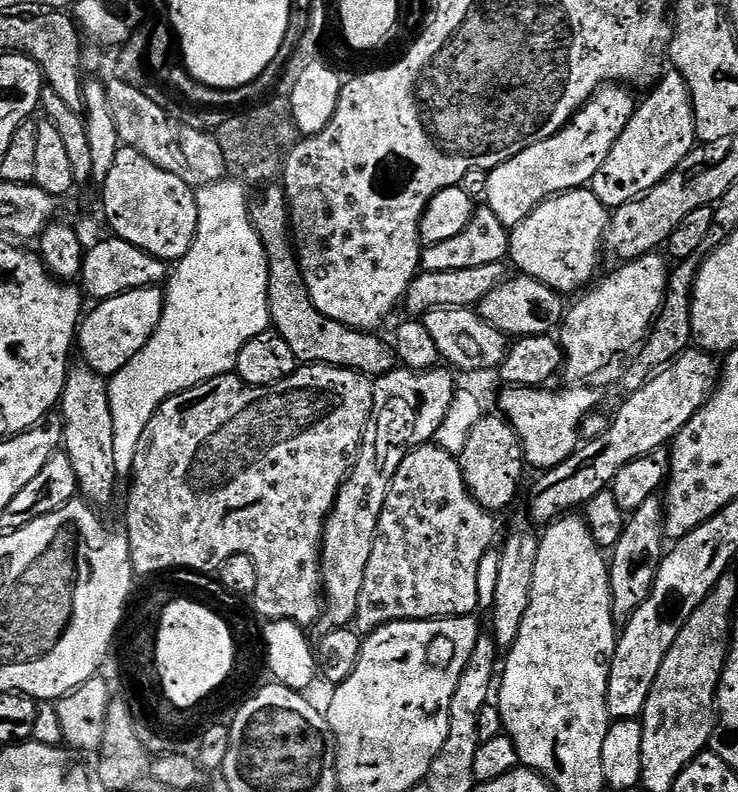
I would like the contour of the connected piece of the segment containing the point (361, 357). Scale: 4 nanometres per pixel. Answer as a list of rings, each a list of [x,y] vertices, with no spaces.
[[[272,182],[263,189],[260,197],[253,199],[250,204],[252,225],[255,226],[264,253],[268,259],[268,309],[272,315],[271,327],[282,338],[286,338],[290,350],[294,350],[297,361],[305,364],[332,364],[336,368],[352,368],[355,372],[362,372],[369,378],[385,376],[387,372],[397,367],[398,361],[393,345],[388,344],[382,337],[376,336],[375,331],[351,328],[342,322],[334,322],[334,318],[326,318],[322,310],[314,306],[310,294],[306,290],[306,282],[302,278],[300,260],[296,256],[296,245],[292,235],[292,213],[288,210],[288,196],[279,183]]]

